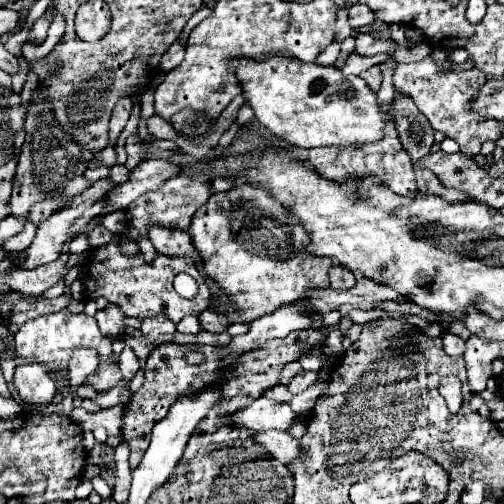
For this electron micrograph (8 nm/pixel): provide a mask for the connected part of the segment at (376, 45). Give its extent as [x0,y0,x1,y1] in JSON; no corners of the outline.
[356,33,396,55]

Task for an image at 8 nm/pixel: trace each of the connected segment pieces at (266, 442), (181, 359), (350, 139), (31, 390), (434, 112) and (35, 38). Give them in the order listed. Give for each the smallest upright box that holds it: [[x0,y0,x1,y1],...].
[[254,431,300,463],[122,343,224,469],[230,57,386,147],[14,363,58,405],[393,59,502,151],[30,11,52,45]]

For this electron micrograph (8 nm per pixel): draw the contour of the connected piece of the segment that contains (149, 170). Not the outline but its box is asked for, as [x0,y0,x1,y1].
[104,159,178,209]

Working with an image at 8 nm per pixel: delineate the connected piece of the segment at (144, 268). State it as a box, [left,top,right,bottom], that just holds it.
[82,239,210,323]

